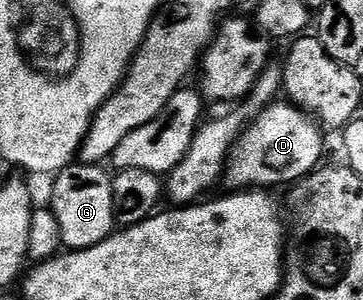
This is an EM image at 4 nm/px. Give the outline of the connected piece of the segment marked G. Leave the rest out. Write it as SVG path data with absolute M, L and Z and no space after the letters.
M70 164L56 175L51 209L59 220L61 245L70 251L86 250L114 233L113 183L97 164Z

